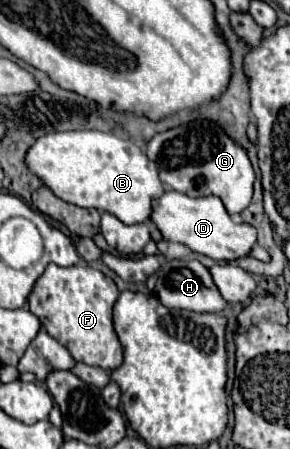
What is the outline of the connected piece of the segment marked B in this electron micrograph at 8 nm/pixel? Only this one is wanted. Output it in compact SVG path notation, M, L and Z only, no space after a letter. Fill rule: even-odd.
M64 131L44 135L28 151L28 167L60 199L78 207L94 207L116 215L122 223L150 221L152 201L164 195L158 167L130 139L104 131Z

